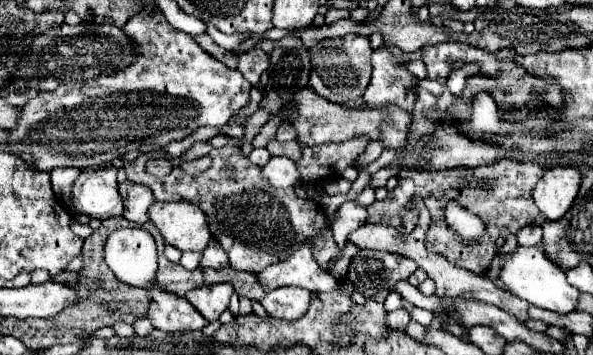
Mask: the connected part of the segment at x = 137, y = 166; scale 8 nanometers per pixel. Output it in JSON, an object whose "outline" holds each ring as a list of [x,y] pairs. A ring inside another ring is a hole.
{"outline":[[[196,143],[192,145],[184,155],[170,159],[174,163],[174,169],[170,175],[154,177],[146,171],[146,161],[150,159],[150,153],[138,155],[134,161],[126,161],[124,169],[130,181],[148,185],[156,197],[156,201],[190,201],[198,205],[210,219],[210,233],[212,237],[222,245],[230,259],[230,267],[238,271],[248,273],[260,273],[268,265],[274,265],[278,261],[284,261],[290,257],[290,253],[306,241],[306,237],[314,237],[312,241],[312,257],[322,267],[322,271],[328,271],[328,263],[338,257],[340,249],[332,239],[330,221],[326,221],[324,209],[320,203],[312,199],[300,199],[294,193],[294,187],[278,189],[278,199],[270,197],[270,185],[264,177],[256,175],[256,169],[250,167],[250,161],[240,153],[238,147],[224,147],[214,149],[210,143]],[[208,155],[212,159],[212,167],[198,177],[186,175],[178,165],[182,161],[192,161]],[[212,181],[218,181],[220,195],[228,199],[212,199]]]}

